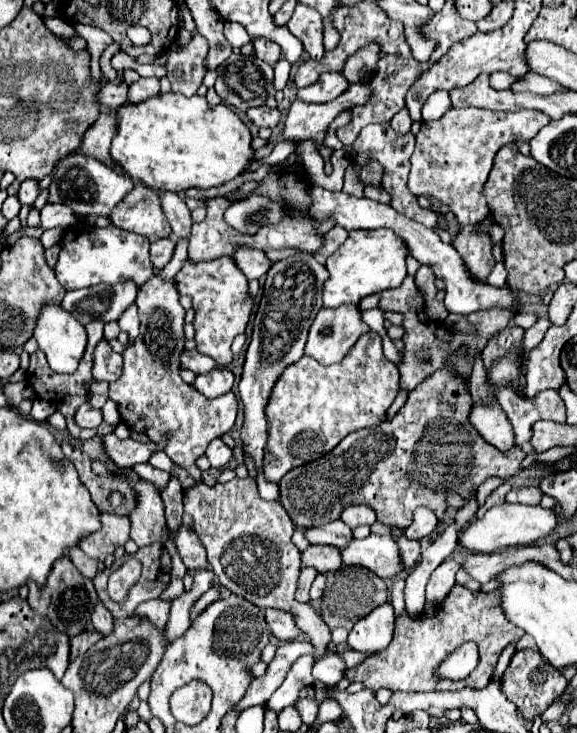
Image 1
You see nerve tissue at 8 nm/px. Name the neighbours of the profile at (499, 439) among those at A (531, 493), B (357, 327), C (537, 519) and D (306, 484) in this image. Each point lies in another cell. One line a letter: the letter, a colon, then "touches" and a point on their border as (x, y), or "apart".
A: apart
B: apart
C: apart
D: touches (481, 434)

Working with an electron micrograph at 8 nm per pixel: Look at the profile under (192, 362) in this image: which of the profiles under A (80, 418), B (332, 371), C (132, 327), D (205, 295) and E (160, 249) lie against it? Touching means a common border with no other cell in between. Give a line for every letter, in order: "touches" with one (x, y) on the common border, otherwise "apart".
A: apart
B: apart
C: apart
D: touches (207, 355)
E: apart

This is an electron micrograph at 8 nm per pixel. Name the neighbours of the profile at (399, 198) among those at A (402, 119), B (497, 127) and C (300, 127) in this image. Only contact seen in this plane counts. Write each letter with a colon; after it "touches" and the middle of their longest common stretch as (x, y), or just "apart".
A: touches (395, 131)
B: touches (410, 169)
C: touches (331, 123)

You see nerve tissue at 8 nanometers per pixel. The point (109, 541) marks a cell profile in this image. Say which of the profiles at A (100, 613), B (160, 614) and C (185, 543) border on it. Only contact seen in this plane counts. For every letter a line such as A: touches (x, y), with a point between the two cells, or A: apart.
A: apart
B: apart
C: apart

